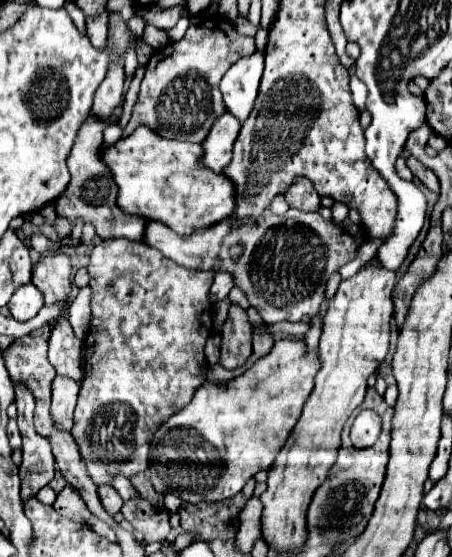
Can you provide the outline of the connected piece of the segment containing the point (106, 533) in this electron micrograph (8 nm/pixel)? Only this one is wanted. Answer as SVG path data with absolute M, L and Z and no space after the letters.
M91 518L88 520L87 524L96 532L98 535L102 537L106 537L109 541L117 541L116 534L112 529L106 524L104 521Z

